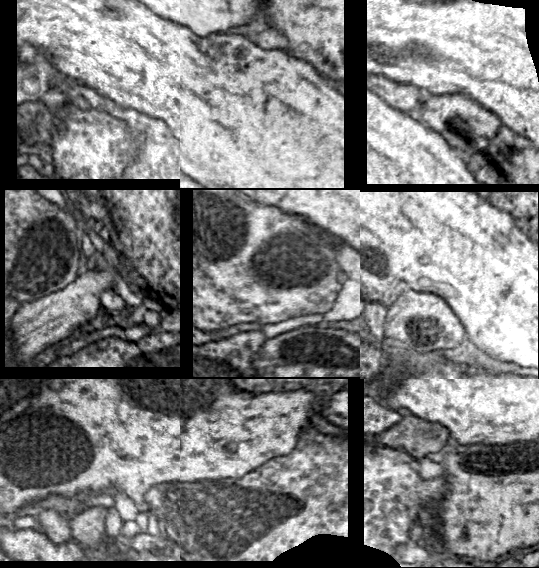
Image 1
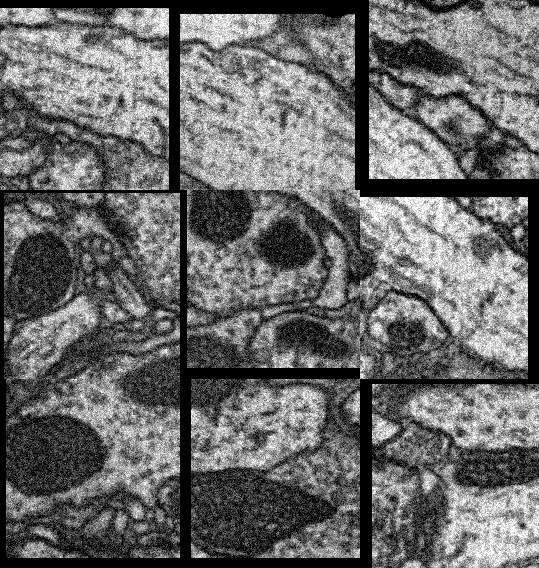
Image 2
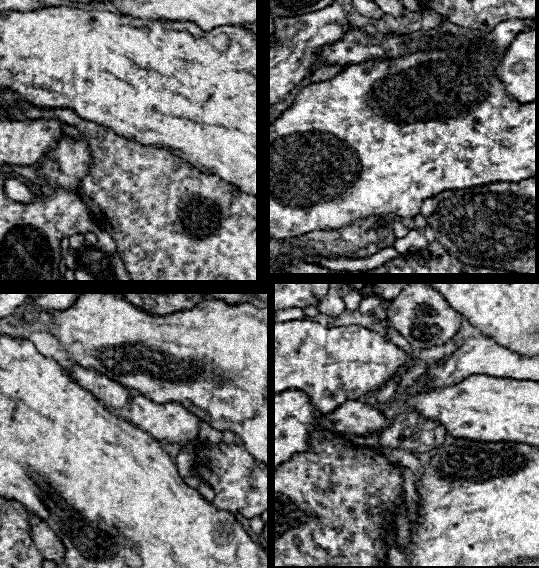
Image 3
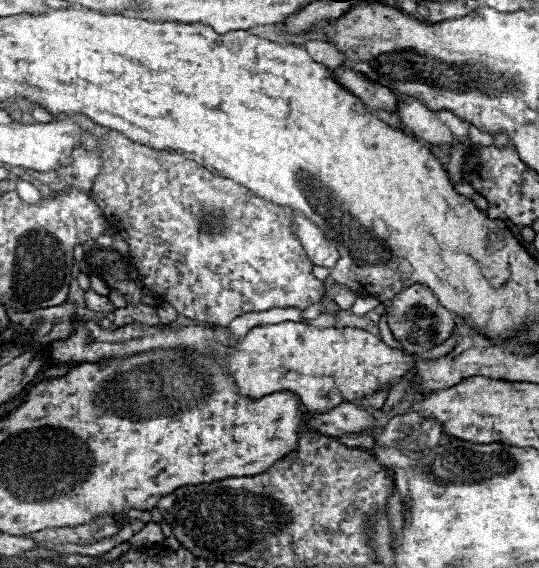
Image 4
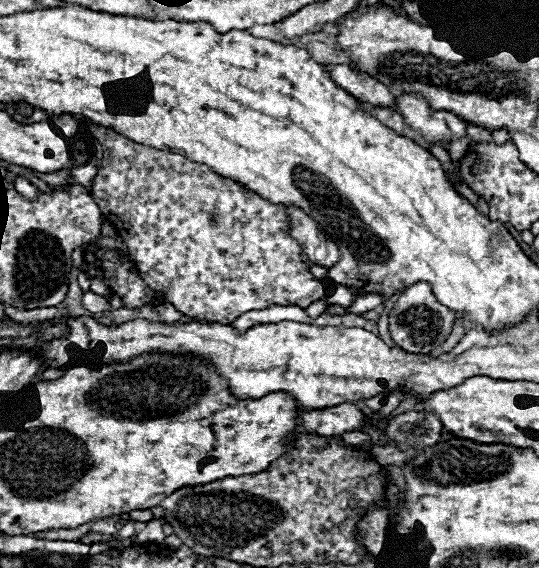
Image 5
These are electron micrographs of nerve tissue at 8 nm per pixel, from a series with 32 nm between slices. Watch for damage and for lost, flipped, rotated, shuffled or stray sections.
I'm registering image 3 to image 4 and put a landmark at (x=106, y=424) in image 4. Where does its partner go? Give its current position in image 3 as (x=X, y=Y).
(x=371, y=128)

